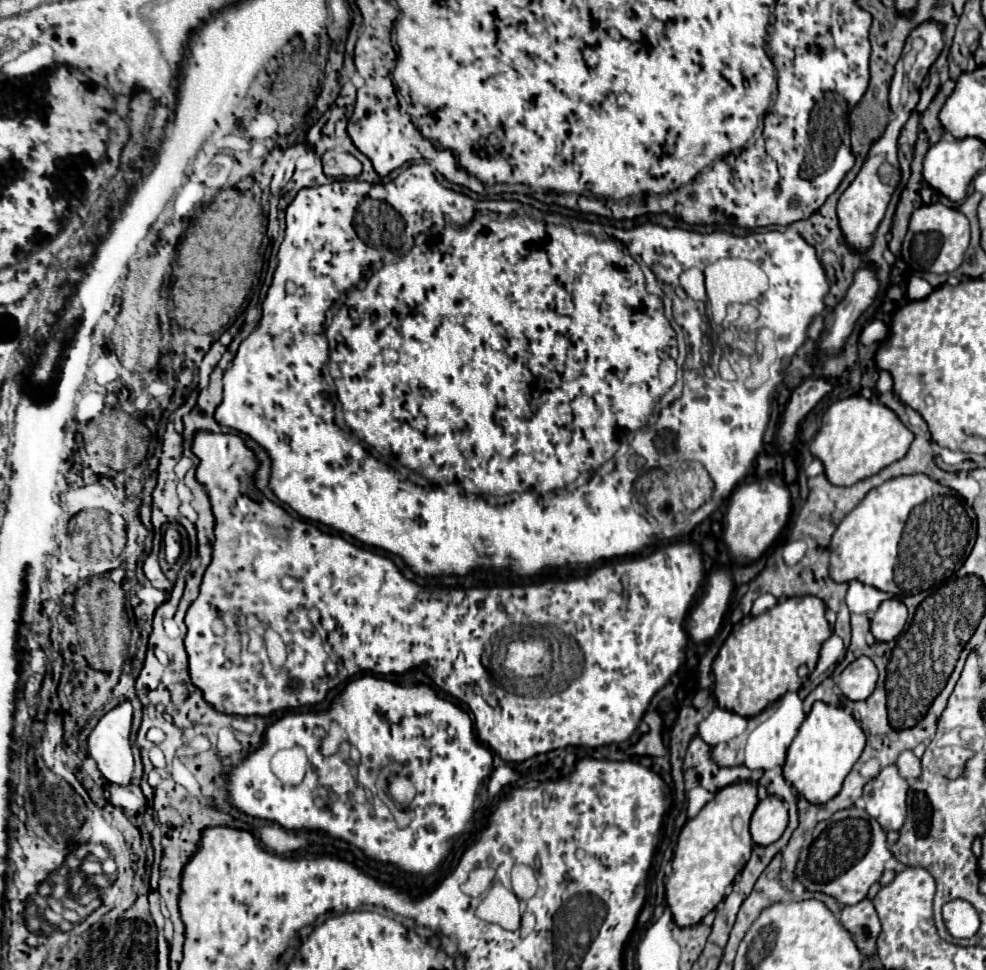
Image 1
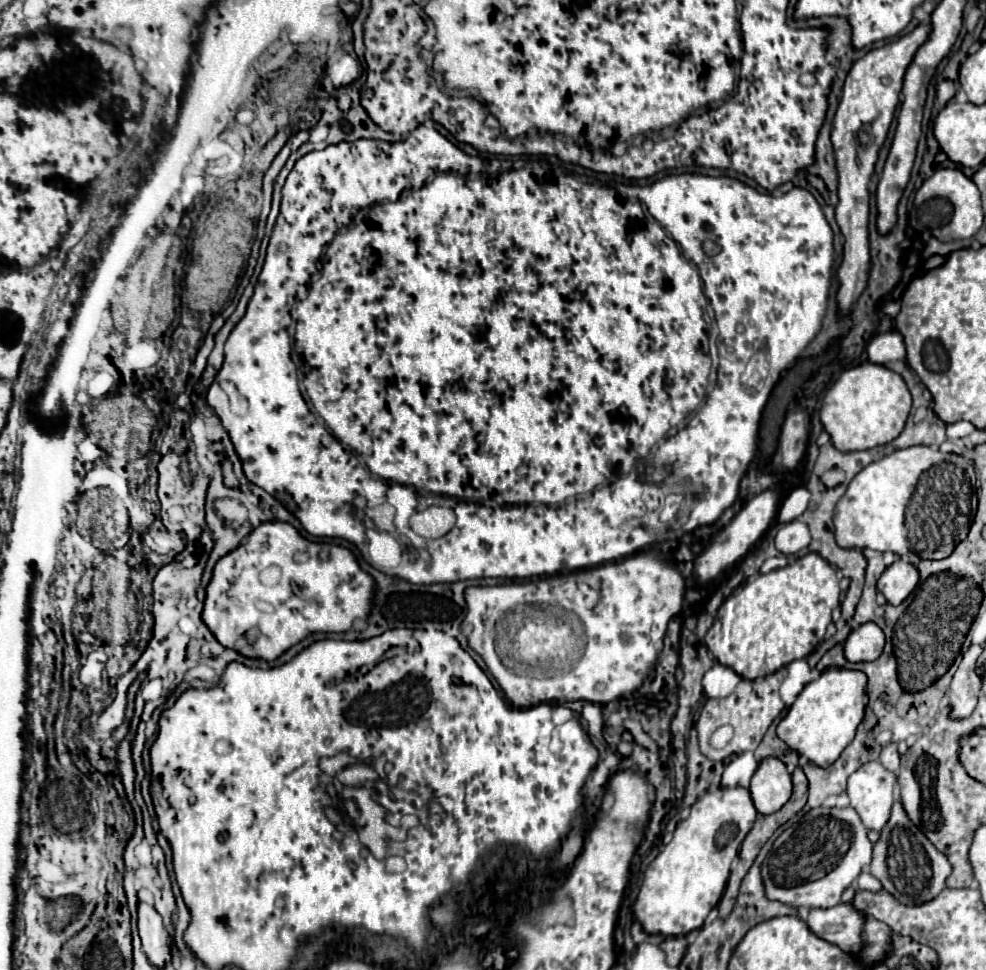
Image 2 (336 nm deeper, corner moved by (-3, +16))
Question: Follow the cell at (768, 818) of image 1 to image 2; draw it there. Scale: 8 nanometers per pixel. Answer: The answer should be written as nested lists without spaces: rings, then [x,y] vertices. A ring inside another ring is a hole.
[[[770,756],[760,762],[748,790],[760,814],[774,814],[792,796],[792,776],[782,760]]]

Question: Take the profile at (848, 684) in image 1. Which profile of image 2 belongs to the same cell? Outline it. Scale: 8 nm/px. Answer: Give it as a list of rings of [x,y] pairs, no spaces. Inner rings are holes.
[[[866,622],[850,632],[844,642],[844,656],[850,662],[872,662],[882,654],[884,632],[878,624]]]

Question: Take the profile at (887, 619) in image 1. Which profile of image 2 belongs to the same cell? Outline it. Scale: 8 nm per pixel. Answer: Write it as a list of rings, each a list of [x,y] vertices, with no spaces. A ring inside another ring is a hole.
[[[896,560],[880,576],[878,590],[886,596],[886,600],[890,604],[898,606],[912,594],[912,590],[916,588],[918,580],[920,580],[920,576],[918,576],[916,566],[904,562],[904,560]]]

